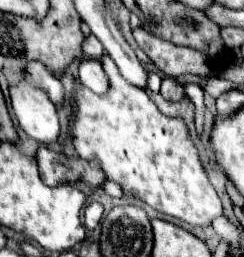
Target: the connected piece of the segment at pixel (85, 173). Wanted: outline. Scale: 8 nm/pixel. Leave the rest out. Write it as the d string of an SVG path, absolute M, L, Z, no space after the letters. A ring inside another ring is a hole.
M46 146L38 148L36 162L40 168L40 178L48 186L70 182L76 188L80 188L84 194L92 194L94 188L98 188L100 182L104 180L104 174L97 160L68 158L64 154L60 156L58 152Z

